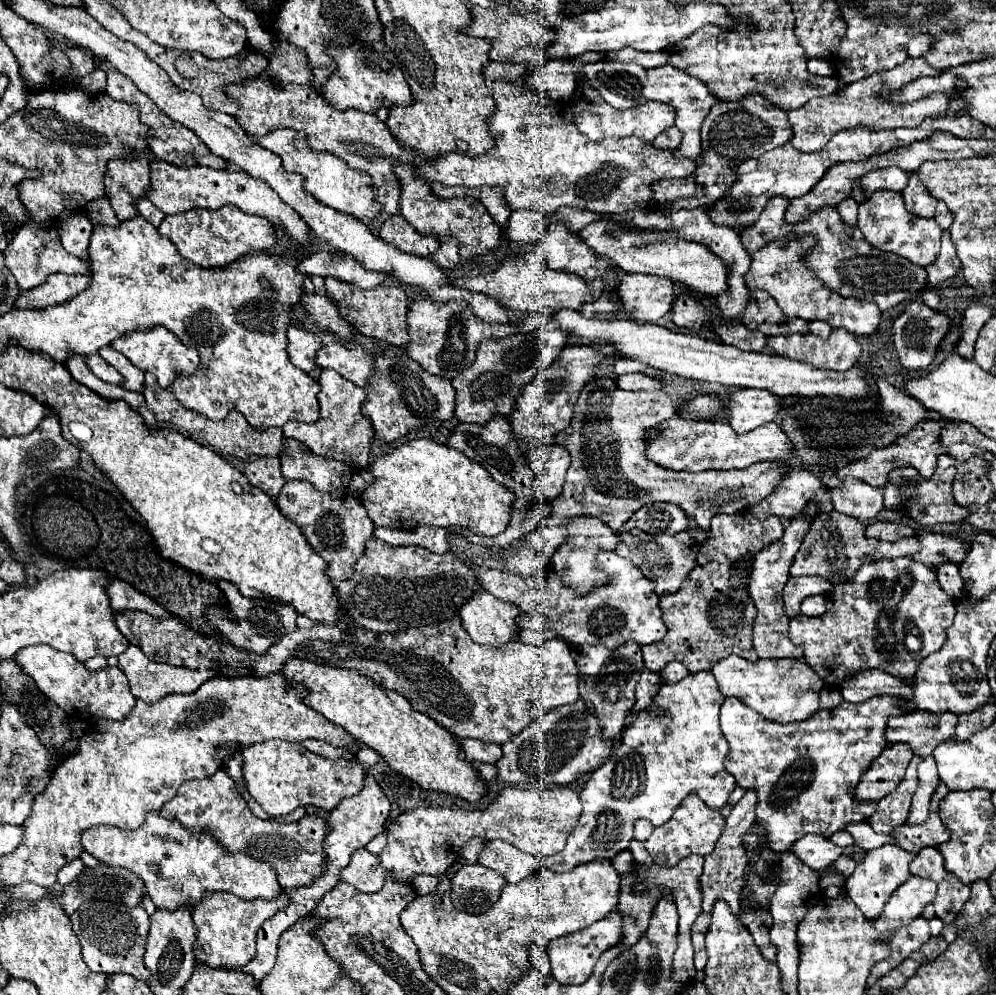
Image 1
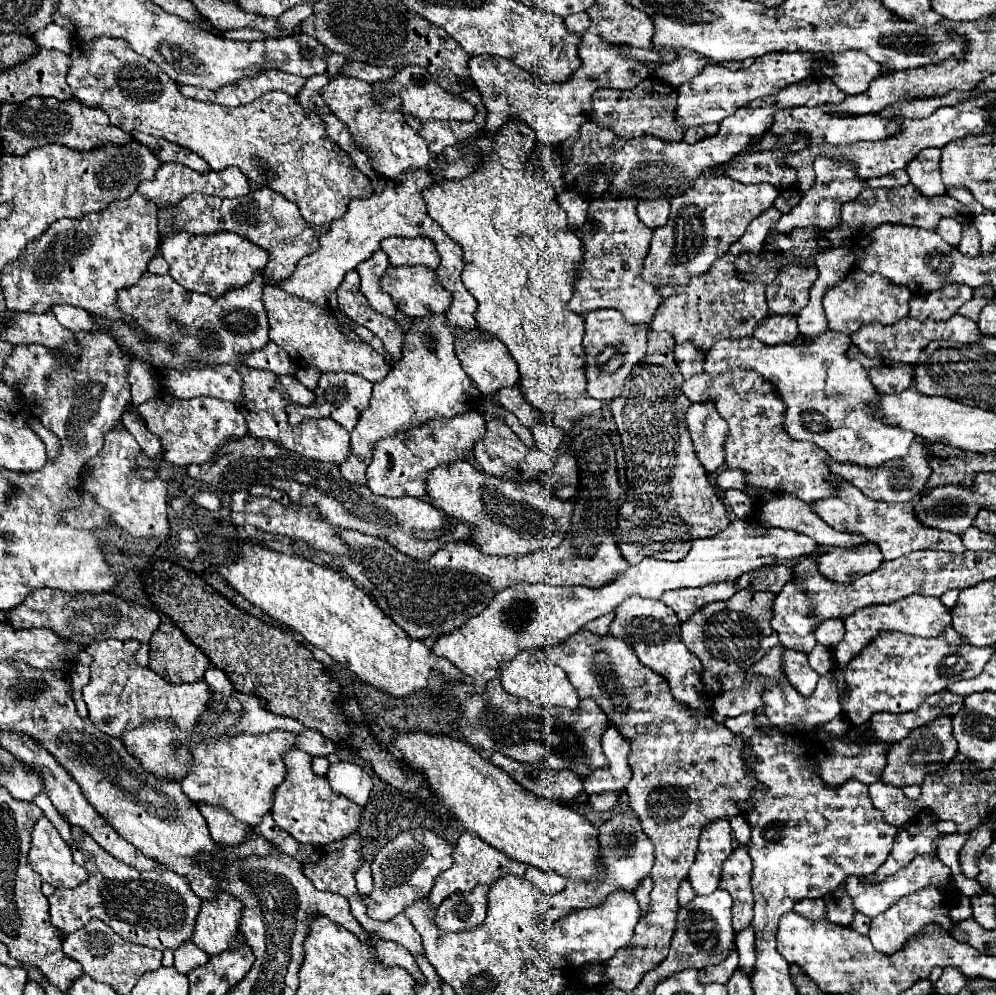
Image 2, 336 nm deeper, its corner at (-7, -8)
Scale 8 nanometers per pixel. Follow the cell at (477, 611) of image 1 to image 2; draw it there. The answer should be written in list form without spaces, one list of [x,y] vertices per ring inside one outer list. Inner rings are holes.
[[[530,649],[530,651],[520,651],[512,661],[502,665],[502,677],[500,683],[506,693],[516,695],[520,699],[526,699],[532,705],[538,707],[568,707],[572,711],[578,709],[580,699],[574,689],[574,685],[568,681],[566,673],[558,665],[546,665],[548,653],[544,649]]]

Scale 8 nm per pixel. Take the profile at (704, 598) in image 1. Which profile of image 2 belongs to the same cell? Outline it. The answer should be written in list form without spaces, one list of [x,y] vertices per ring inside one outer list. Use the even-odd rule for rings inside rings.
[[[744,589],[728,601],[706,605],[682,623],[682,641],[704,663],[702,683],[712,695],[744,687],[746,669],[760,661],[760,657],[764,657],[764,653],[778,643],[776,631],[770,627],[772,599],[772,593],[752,593]]]

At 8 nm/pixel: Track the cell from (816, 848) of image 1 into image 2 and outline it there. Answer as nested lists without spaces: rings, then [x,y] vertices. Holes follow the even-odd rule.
[[[918,855],[910,865],[896,871],[896,875],[886,877],[882,883],[862,883],[858,877],[848,877],[846,879],[846,891],[852,897],[854,907],[860,909],[860,913],[864,913],[868,917],[876,917],[884,909],[892,907],[900,897],[904,897],[908,893],[914,893],[918,889],[924,889],[928,885],[932,885],[940,891],[942,891],[942,887],[950,887],[950,869],[938,857],[932,857],[932,855]]]

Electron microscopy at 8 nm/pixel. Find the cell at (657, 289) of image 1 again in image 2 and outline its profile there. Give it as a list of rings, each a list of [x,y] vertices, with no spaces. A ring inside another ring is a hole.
[[[708,171],[700,173],[688,193],[670,201],[672,213],[668,223],[654,229],[642,279],[650,281],[662,299],[680,293],[688,285],[690,277],[706,273],[716,259],[726,255],[730,245],[744,235],[750,221],[758,217],[758,213],[764,213],[764,209],[768,209],[778,195],[778,189],[768,183],[744,185],[724,175],[710,175]]]

